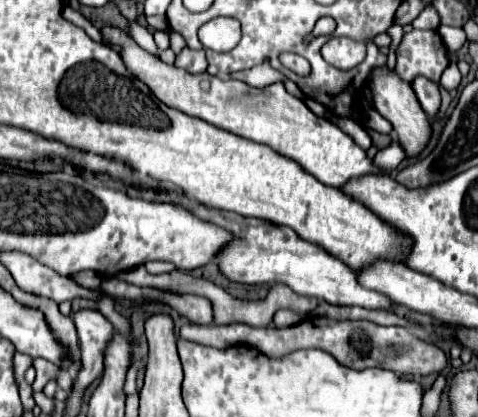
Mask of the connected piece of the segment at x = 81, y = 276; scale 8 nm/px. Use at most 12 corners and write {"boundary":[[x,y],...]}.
{"boundary":[[90,270],[74,274],[78,284],[86,288],[98,288],[100,276]]}

